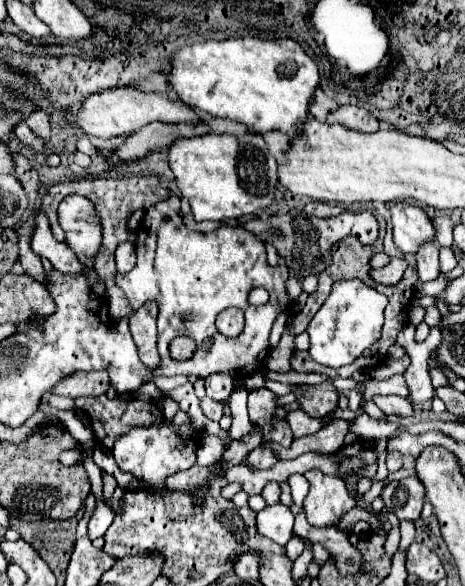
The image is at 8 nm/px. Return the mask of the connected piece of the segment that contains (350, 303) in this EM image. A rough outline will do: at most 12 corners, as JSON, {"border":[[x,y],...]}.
{"border":[[334,284],[310,326],[310,354],[340,368],[372,346],[386,296]]}

